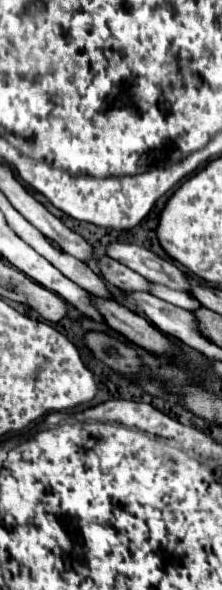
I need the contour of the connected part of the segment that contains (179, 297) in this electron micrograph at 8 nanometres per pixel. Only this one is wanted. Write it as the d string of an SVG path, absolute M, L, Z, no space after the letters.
M150 282L150 288L148 288L148 294L156 296L156 298L162 298L164 302L170 302L178 308L184 308L184 310L198 310L198 300L184 292L184 290L172 290L172 288L166 288L166 286L158 286L154 282Z

